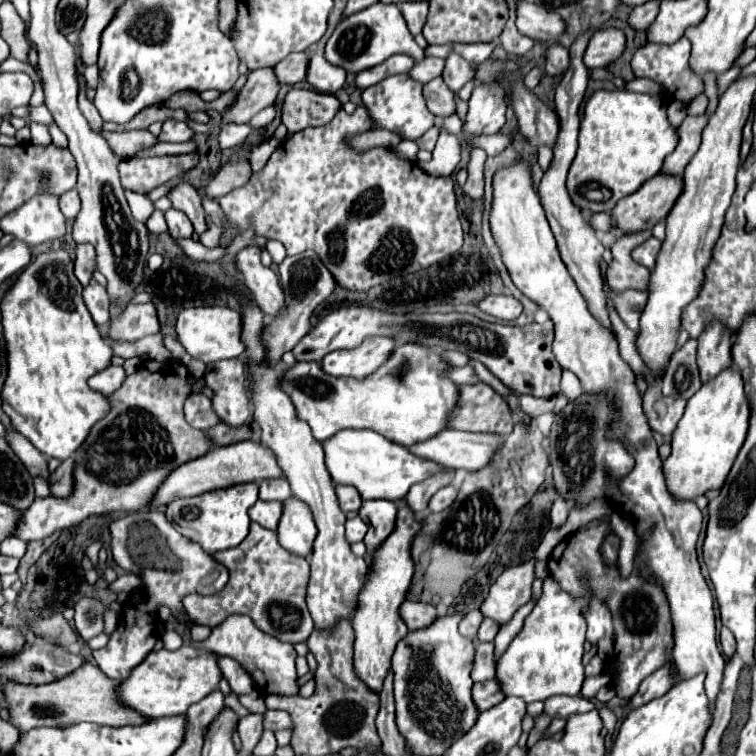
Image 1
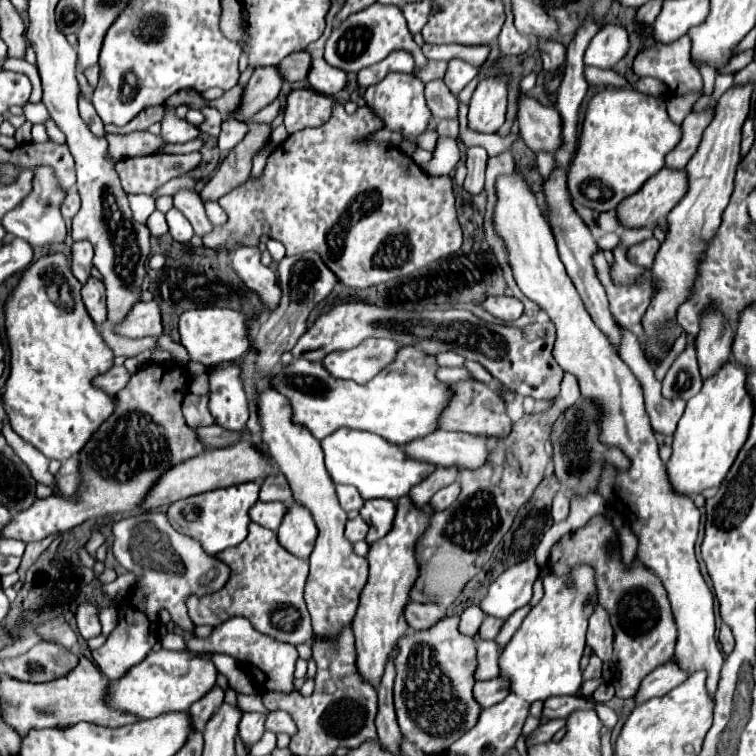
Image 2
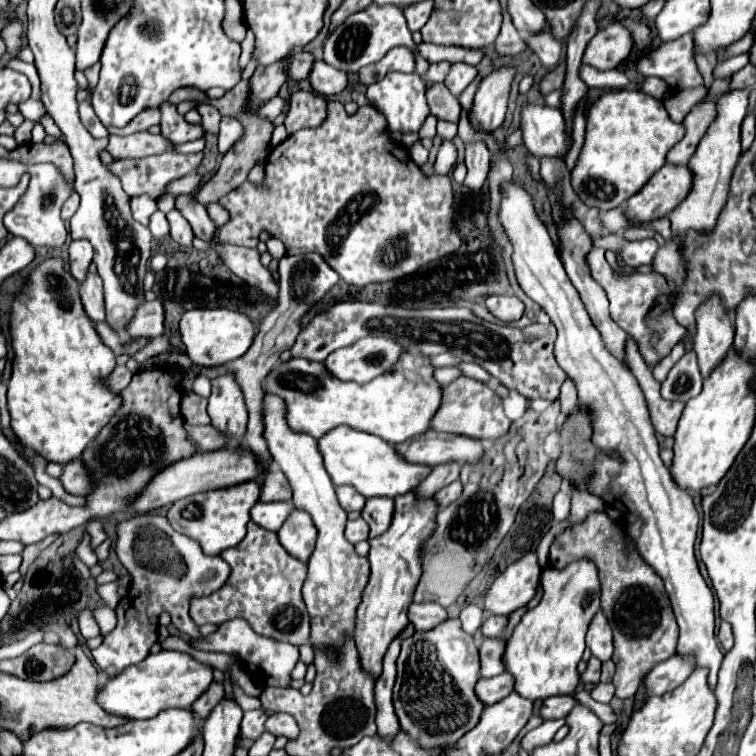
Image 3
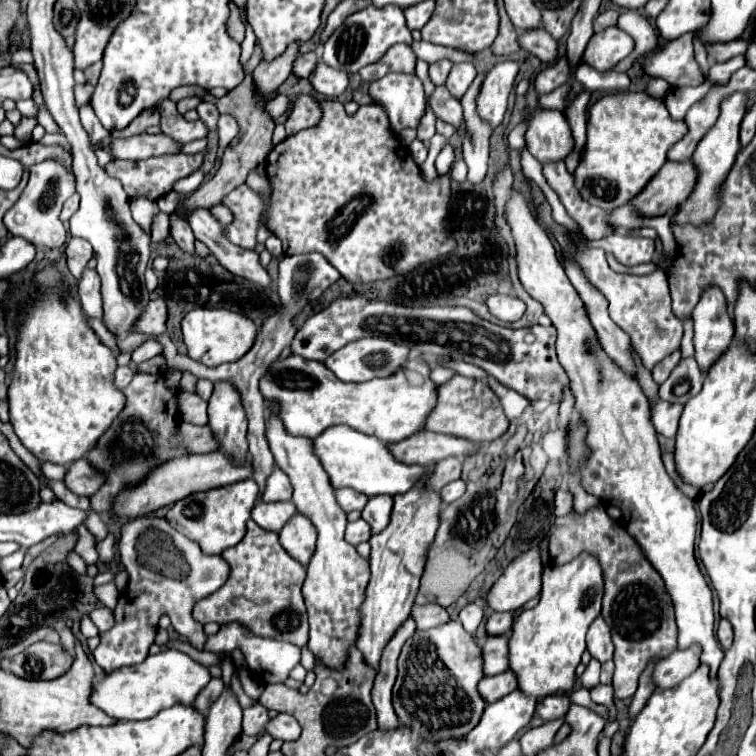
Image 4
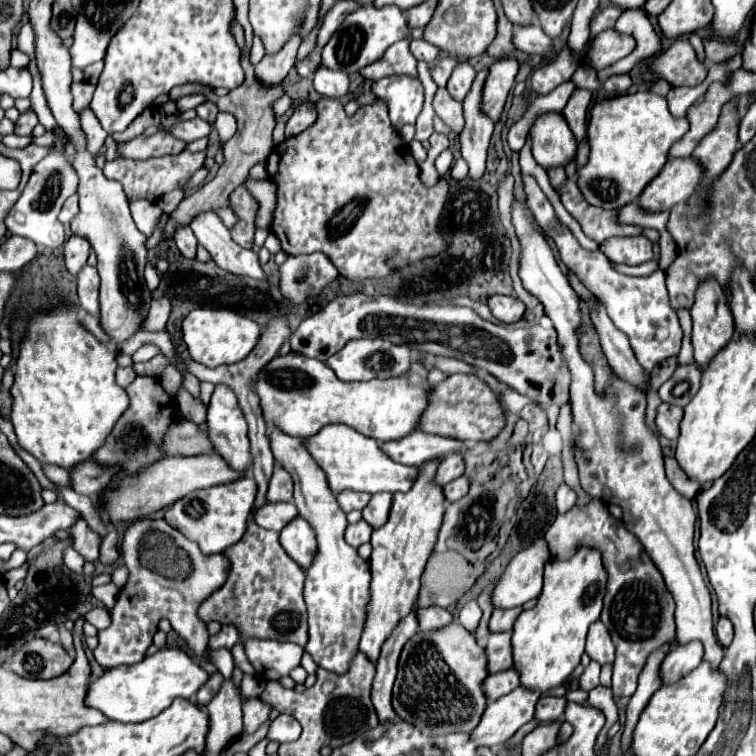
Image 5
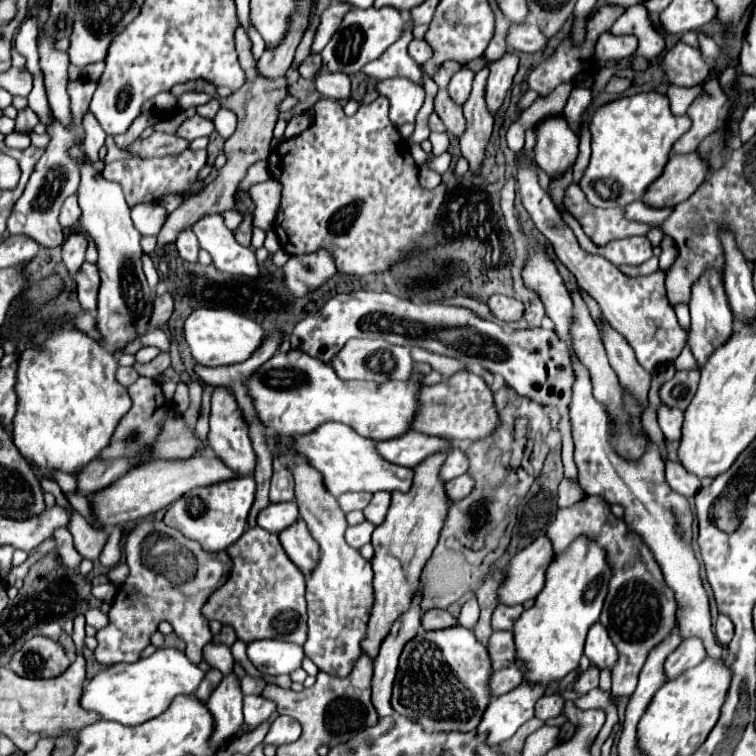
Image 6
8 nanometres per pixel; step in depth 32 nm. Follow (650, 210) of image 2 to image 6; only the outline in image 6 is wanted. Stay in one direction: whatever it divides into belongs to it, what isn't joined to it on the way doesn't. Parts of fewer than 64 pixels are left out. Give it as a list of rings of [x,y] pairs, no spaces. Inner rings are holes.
[[[688,152],[688,154],[674,154],[670,156],[662,176],[648,188],[644,194],[644,202],[650,206],[662,206],[662,208],[672,208],[706,180],[710,172],[708,160],[702,158],[698,152]]]

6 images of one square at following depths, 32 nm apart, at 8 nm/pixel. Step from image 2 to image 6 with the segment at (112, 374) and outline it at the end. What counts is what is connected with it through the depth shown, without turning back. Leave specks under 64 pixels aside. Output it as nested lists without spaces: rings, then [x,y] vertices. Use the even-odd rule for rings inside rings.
[[[130,366],[130,368],[118,368],[116,378],[118,378],[118,382],[120,382],[120,384],[130,386],[130,384],[134,384],[134,382],[138,380],[138,372],[136,372],[132,366]]]

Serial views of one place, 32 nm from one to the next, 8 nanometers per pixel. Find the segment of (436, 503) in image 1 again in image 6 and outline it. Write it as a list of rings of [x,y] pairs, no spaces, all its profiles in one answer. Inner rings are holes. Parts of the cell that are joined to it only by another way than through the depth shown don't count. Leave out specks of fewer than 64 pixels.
[[[462,474],[462,476],[446,482],[446,494],[452,502],[456,502],[456,500],[466,498],[474,490],[474,486],[476,486],[476,480],[470,474]]]

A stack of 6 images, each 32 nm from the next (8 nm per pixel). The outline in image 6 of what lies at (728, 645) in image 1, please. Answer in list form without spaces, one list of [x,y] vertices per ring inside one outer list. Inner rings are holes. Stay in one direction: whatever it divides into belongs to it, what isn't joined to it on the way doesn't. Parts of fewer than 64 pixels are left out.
[[[720,614],[718,620],[716,620],[714,630],[716,630],[716,638],[718,638],[718,642],[720,642],[722,646],[730,644],[730,640],[732,640],[732,636],[734,636],[734,624],[732,624],[732,620],[730,620],[728,616]]]

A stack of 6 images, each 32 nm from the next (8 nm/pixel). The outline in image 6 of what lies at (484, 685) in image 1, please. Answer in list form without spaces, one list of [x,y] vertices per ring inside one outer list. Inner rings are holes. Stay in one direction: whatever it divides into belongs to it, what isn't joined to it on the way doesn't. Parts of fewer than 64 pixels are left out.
[[[508,666],[508,668],[504,668],[504,670],[494,672],[494,674],[492,674],[492,680],[490,680],[492,698],[506,694],[508,690],[516,688],[520,682],[522,682],[522,670],[518,670],[516,666]]]

